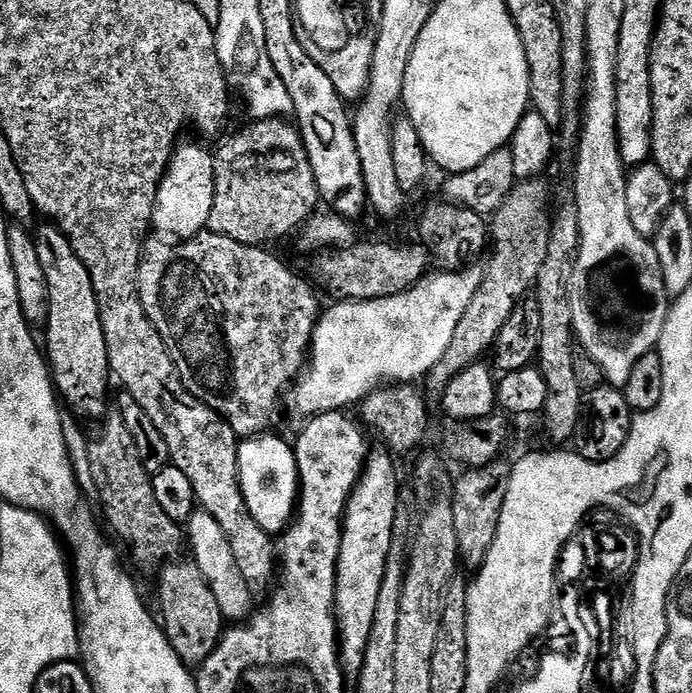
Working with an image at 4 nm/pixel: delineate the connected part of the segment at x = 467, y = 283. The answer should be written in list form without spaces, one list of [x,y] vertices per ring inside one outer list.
[[[436,270],[425,274],[412,288],[392,297],[333,303],[333,308],[329,312],[327,309],[317,319],[306,370],[301,371],[294,381],[294,391],[291,393],[293,406],[304,418],[320,416],[323,412],[348,410],[351,404],[357,405],[364,397],[389,382],[416,382],[419,376],[420,379],[427,377],[438,358],[446,354],[446,346],[450,346],[450,338],[454,338],[458,322],[462,322],[462,314],[466,314],[466,306],[470,306],[474,294],[480,288],[481,273],[472,271]]]

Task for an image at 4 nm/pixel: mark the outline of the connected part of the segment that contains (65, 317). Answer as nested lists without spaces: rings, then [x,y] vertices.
[[[44,222],[40,229],[35,229],[34,239],[38,259],[46,273],[46,290],[50,298],[46,325],[48,333],[43,340],[48,371],[59,399],[65,405],[68,403],[78,415],[88,420],[99,421],[110,408],[110,369],[106,334],[102,330],[102,318],[98,310],[98,298],[94,294],[94,282],[90,282],[90,270],[82,266],[82,258],[74,254],[74,246],[55,223]]]

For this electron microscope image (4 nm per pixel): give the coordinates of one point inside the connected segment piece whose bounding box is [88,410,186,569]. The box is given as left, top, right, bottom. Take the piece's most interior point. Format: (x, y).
(125, 487)

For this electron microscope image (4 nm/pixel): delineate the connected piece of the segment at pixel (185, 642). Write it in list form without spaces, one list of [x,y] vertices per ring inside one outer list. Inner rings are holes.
[[[180,558],[175,562],[165,563],[159,569],[161,572],[158,616],[170,646],[174,646],[180,661],[189,666],[199,666],[206,662],[206,658],[210,658],[210,654],[216,652],[218,642],[226,631],[226,621],[222,610],[218,610],[214,590],[210,590],[198,566],[195,562],[185,560]]]

